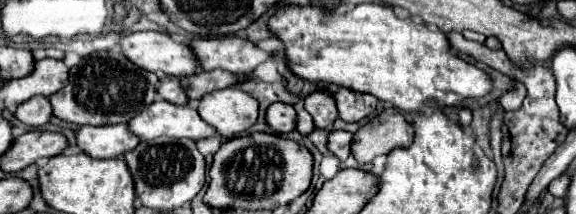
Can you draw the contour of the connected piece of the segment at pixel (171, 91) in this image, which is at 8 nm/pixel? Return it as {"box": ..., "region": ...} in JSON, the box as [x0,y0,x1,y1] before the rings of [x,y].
{"box":[157,77,187,105],"region":[[[163,77],[161,85],[157,89],[157,95],[169,103],[175,103],[175,105],[187,103],[187,95],[183,93],[183,87],[179,85],[177,77]]]}

